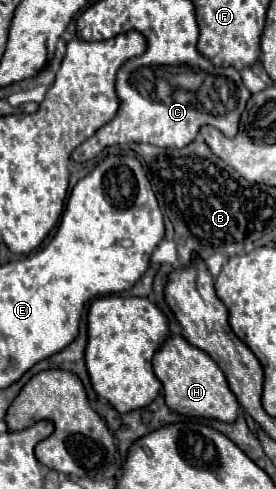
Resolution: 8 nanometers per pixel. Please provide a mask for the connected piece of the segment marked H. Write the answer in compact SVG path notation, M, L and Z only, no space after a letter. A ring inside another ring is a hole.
M168 336L154 354L152 366L158 380L164 384L164 396L170 410L190 416L216 418L222 422L234 422L238 418L236 396L230 392L218 364L204 350L188 344L182 336Z

